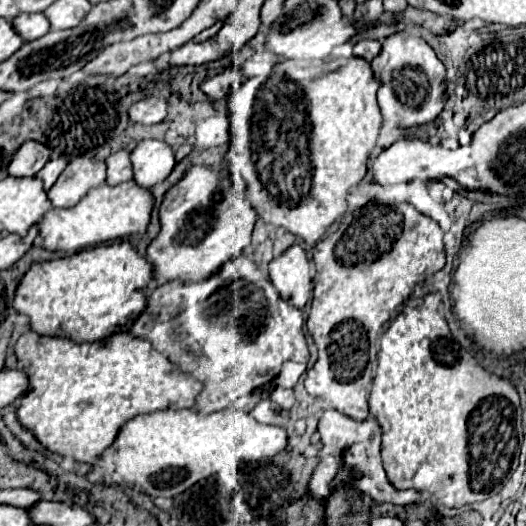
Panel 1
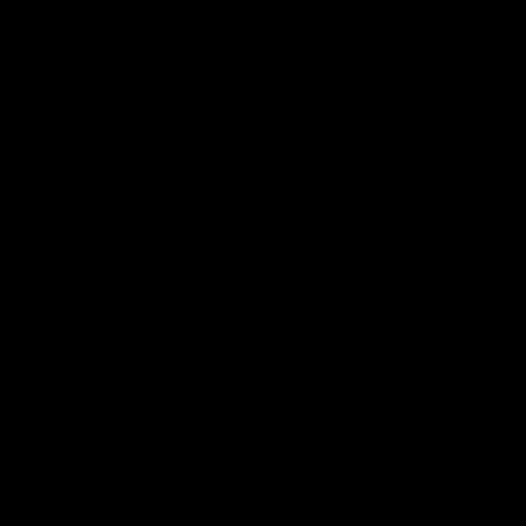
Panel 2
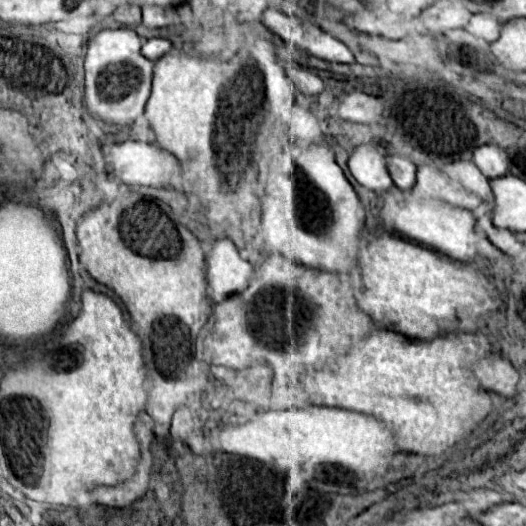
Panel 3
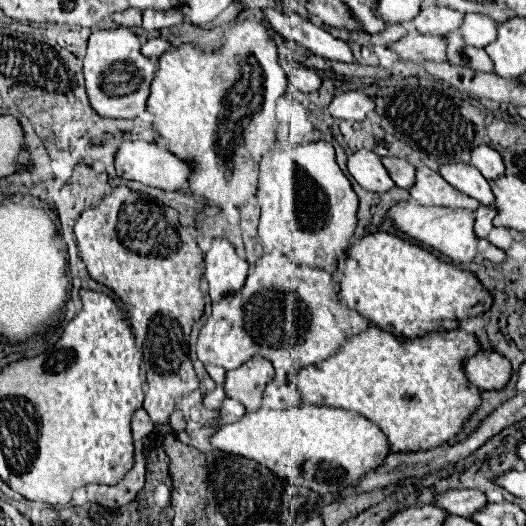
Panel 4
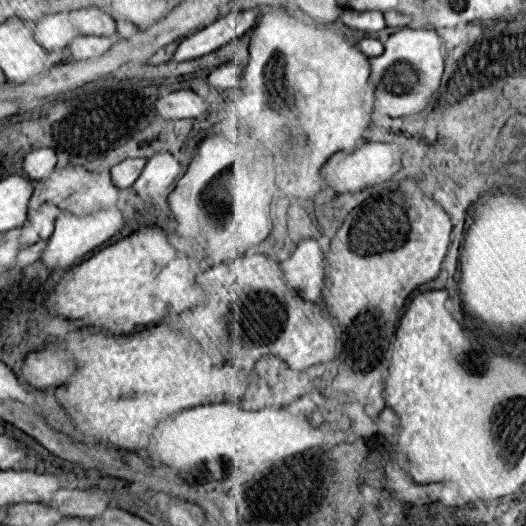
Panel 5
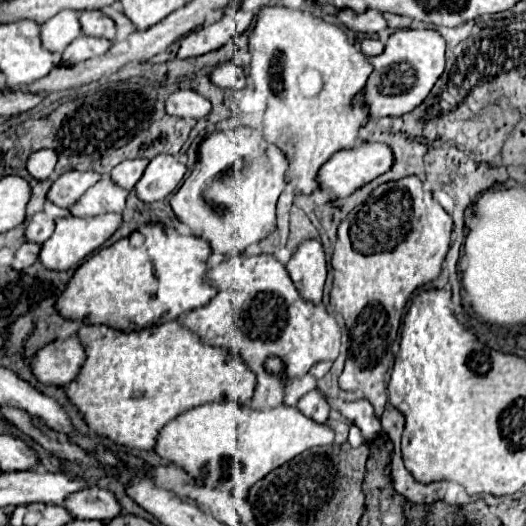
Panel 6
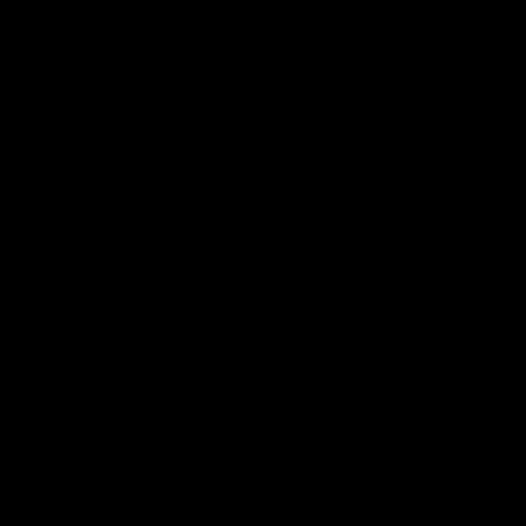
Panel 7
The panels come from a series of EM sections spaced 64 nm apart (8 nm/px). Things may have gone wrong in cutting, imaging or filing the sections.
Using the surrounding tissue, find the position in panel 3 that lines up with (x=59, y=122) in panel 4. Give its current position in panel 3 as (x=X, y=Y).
(x=59, y=122)

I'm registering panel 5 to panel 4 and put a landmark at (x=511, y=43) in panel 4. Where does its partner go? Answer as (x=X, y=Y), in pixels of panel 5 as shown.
(x=14, y=43)

